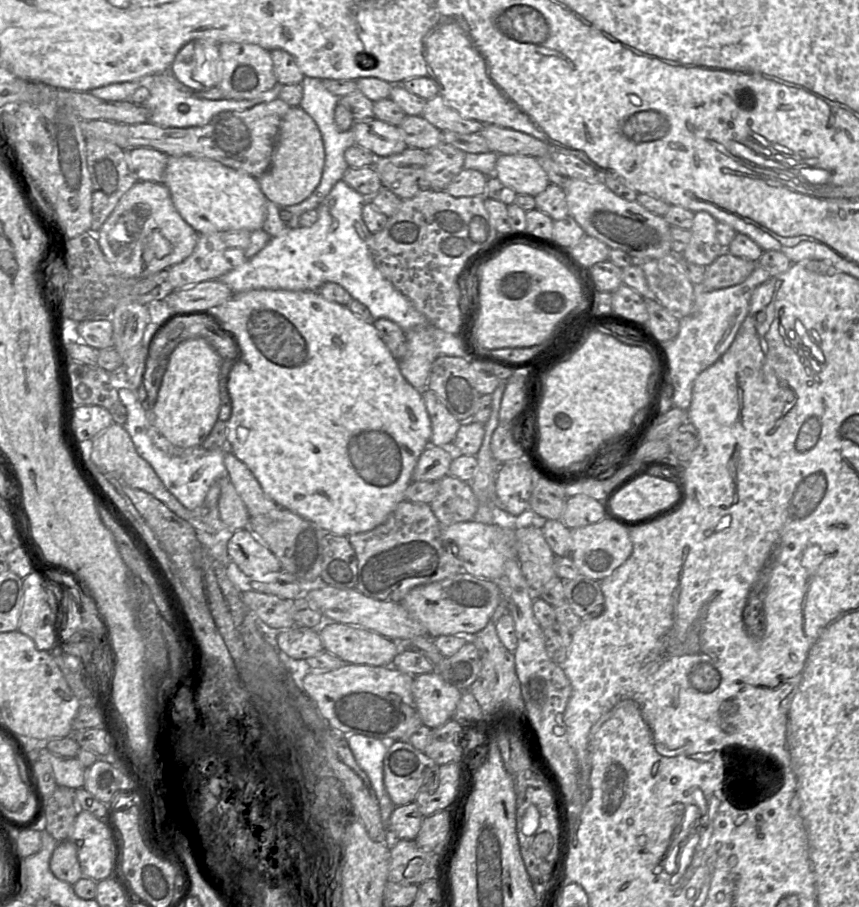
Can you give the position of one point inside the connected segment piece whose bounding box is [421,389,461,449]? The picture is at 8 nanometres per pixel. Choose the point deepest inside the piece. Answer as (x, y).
(445, 426)

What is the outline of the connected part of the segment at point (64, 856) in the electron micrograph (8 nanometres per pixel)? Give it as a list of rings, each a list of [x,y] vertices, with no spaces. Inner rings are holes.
[[[69,840],[57,843],[49,867],[56,878],[70,885],[74,885],[83,877],[76,846]]]

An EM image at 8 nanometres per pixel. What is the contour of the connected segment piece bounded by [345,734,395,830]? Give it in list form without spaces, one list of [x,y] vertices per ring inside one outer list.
[[[359,734],[345,736],[357,764],[371,782],[379,803],[381,820],[387,830],[388,820],[395,809],[383,782],[383,761],[389,743]]]

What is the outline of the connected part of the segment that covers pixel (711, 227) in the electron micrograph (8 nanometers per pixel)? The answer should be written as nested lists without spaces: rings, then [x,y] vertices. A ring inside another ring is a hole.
[[[705,211],[694,212],[691,241],[681,256],[686,261],[706,267],[725,250],[716,235],[717,220]]]

